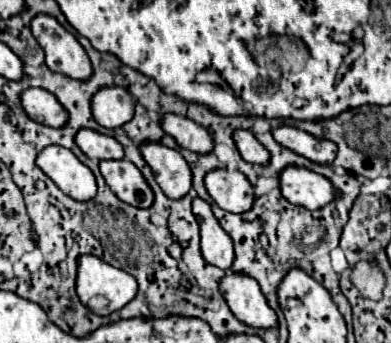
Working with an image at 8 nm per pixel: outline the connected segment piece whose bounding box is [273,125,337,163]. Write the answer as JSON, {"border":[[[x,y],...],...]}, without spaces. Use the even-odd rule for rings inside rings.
{"border":[[[281,125],[273,129],[273,139],[283,147],[315,161],[315,163],[331,163],[337,155],[337,145],[327,139],[317,139],[307,131]]]}

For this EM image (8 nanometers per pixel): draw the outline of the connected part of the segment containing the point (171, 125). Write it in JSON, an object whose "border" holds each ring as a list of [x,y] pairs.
{"border":[[[165,113],[161,119],[161,127],[169,133],[181,147],[195,151],[195,153],[209,153],[213,151],[213,139],[203,129],[203,125],[191,121],[189,117],[179,117],[175,113]]]}

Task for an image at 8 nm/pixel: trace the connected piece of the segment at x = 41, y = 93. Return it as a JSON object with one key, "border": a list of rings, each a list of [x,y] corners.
{"border":[[[25,89],[21,93],[21,105],[23,111],[37,123],[49,127],[63,127],[67,123],[67,111],[45,89]]]}

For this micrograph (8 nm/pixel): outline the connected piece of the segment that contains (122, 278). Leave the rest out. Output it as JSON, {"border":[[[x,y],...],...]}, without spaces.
{"border":[[[95,255],[77,257],[77,295],[83,305],[87,305],[91,297],[101,295],[109,301],[105,313],[111,313],[127,305],[135,293],[137,281],[123,269],[111,267]]]}

